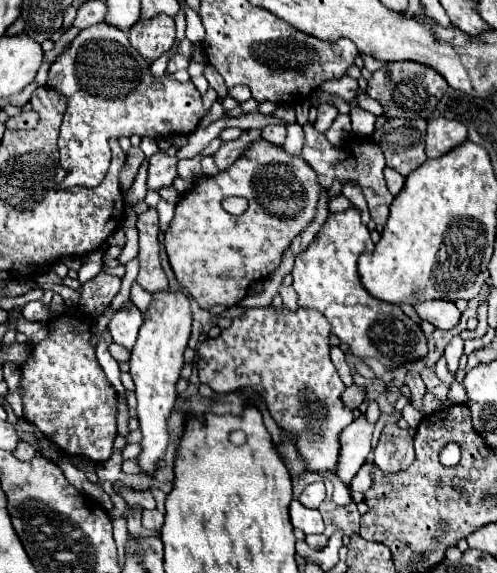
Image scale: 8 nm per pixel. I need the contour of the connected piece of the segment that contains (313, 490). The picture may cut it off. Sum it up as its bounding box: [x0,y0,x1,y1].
[299,482,325,508]

